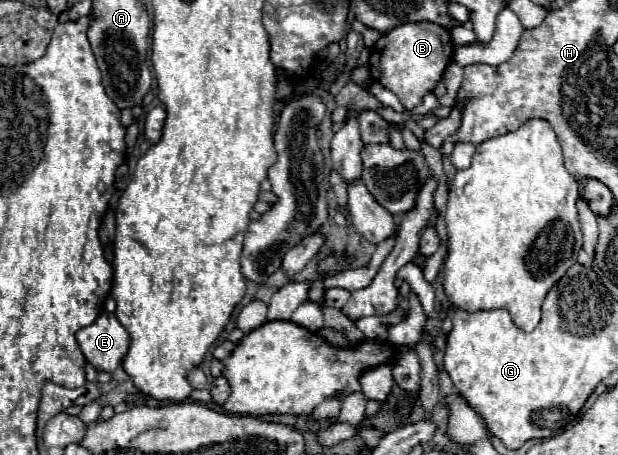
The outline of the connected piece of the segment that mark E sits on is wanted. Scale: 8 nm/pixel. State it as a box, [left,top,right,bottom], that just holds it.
[76,313,130,373]

